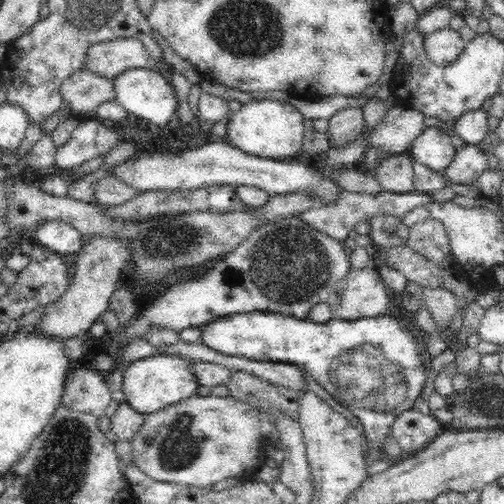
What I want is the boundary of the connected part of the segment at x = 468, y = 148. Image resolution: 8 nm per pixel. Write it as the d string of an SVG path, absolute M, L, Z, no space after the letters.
M464 144L462 150L455 153L444 174L453 184L474 185L487 170L486 162L486 153L478 145Z

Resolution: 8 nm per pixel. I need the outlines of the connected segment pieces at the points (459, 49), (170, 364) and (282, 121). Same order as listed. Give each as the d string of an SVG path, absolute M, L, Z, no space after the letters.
M448 27L427 34L423 45L428 58L434 64L444 67L463 53L466 43L458 31Z
M154 354L150 358L136 360L123 371L123 392L126 402L142 415L154 414L179 401L195 396L199 388L191 370L191 361L172 354Z
M256 99L243 104L240 110L229 116L228 132L223 140L242 152L275 159L297 154L304 138L304 116L290 102Z

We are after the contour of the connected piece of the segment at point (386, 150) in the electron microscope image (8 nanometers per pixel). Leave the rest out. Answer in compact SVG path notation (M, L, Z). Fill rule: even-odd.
M400 104L392 106L372 129L368 147L376 147L382 156L408 152L411 142L427 128L424 113Z

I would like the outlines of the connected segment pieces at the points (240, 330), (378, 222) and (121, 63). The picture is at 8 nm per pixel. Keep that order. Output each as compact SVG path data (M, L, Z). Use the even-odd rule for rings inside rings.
M245 312L204 325L202 343L227 356L284 362L307 372L360 420L364 453L383 448L396 416L413 409L428 379L429 358L422 343L389 315L356 321L333 318L320 324L278 312Z
M374 214L370 216L371 226L369 236L373 246L407 246L409 238L409 227L401 218L391 214Z
M118 37L94 43L86 52L83 68L113 79L130 68L154 69L155 64L142 41L134 37Z

